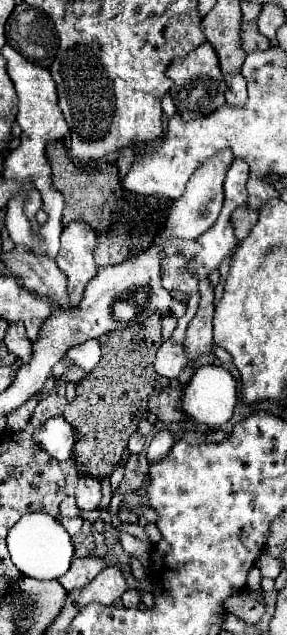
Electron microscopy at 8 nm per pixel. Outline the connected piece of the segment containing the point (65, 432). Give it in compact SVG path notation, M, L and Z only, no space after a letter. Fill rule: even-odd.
M53 416L53 418L45 420L35 430L33 442L35 442L35 446L45 450L47 454L51 454L59 462L73 458L71 452L73 452L75 436L73 436L71 424L67 424L63 416Z

